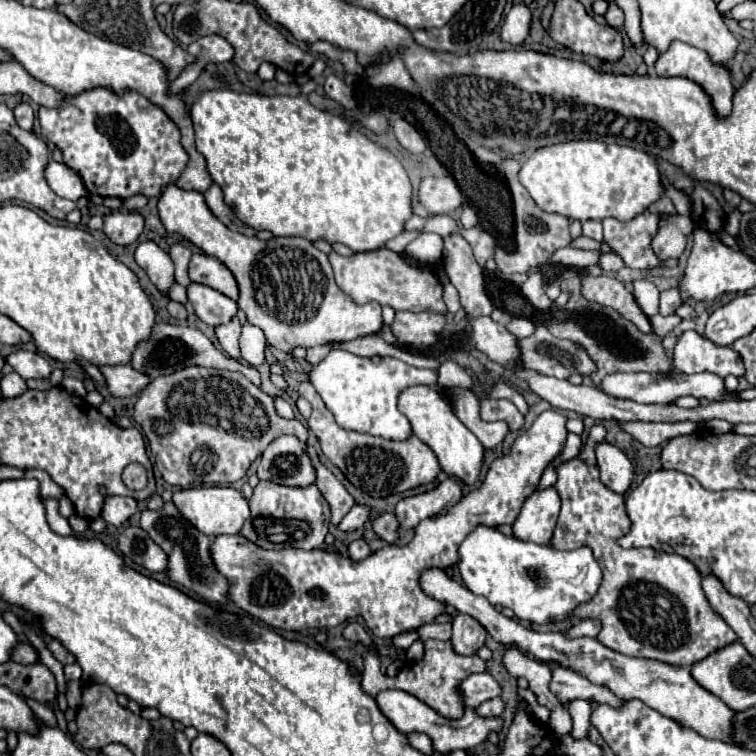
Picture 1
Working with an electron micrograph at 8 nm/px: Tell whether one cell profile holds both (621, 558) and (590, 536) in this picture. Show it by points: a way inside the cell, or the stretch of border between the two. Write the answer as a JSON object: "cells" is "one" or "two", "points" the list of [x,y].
{"cells":"one","points":[[606,542]]}

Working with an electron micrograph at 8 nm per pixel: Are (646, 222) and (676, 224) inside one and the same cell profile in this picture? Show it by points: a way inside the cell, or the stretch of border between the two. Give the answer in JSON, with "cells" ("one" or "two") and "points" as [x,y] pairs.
{"cells":"two","points":[[662,260],[656,258],[651,243],[659,232],[660,222],[666,217]]}

